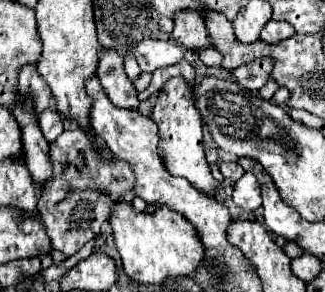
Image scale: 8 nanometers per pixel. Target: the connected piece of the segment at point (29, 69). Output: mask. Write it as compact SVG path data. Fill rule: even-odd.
M22 66L18 82L20 82L18 90L22 90L24 94L30 94L34 98L36 114L40 114L42 110L46 110L50 106L50 100L52 100L50 88L46 86L46 80L38 74L36 66Z

